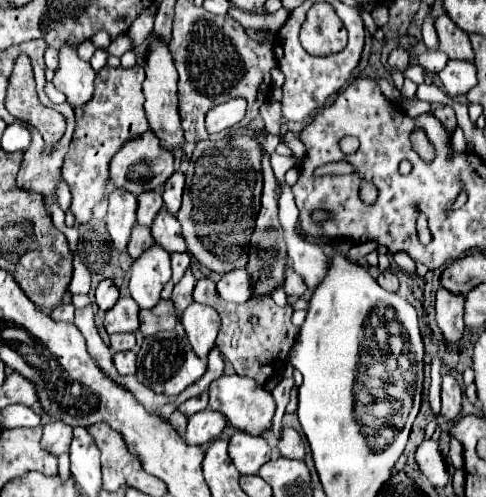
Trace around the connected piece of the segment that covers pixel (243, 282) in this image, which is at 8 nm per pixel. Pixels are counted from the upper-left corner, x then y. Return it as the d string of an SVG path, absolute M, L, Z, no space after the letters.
M235 269L225 273L217 281L217 295L231 303L245 303L251 297L249 273L245 273L245 269Z

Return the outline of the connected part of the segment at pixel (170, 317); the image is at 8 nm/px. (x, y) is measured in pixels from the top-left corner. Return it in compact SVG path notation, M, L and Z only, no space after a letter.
M161 299L153 309L139 313L139 331L147 335L155 335L159 331L173 331L177 325L177 313L173 309L173 301Z

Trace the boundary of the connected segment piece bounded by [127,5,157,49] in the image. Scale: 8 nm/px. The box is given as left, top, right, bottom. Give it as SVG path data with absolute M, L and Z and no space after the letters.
M151 5L149 9L145 9L129 27L127 31L127 37L131 39L133 43L133 49L139 47L151 33L153 33L153 17L155 17L155 5Z

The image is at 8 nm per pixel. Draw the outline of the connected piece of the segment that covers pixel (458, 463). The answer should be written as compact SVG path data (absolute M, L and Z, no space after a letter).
M451 439L449 455L451 455L451 463L453 463L457 469L463 469L463 445L461 445L457 439Z

